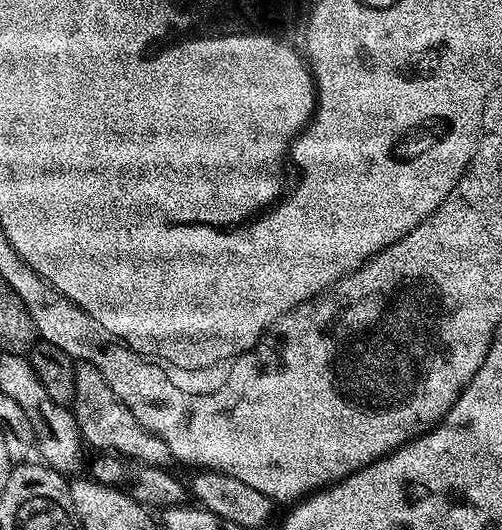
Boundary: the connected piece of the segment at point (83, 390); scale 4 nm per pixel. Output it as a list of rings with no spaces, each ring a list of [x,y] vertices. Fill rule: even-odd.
[[[76,361],[75,364],[75,400],[73,413],[79,433],[82,434],[84,443],[88,447],[96,446],[99,452],[110,452],[124,460],[130,460],[135,464],[146,464],[158,468],[166,467],[172,461],[169,448],[165,440],[158,438],[156,434],[148,434],[145,427],[117,400],[113,388],[105,384],[105,376],[93,368],[93,364]]]

